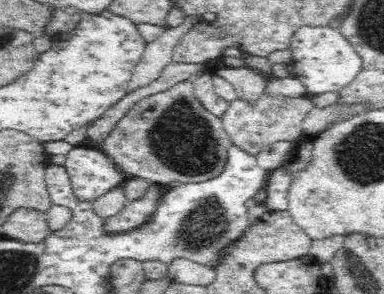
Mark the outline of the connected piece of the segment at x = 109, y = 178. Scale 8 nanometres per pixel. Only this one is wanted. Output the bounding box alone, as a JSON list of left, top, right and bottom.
[62,145,128,204]

